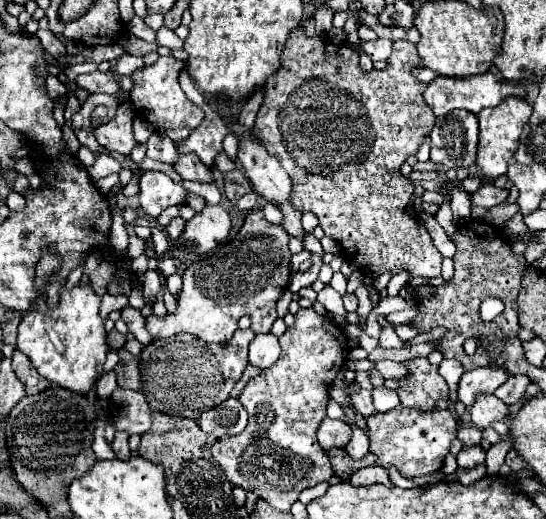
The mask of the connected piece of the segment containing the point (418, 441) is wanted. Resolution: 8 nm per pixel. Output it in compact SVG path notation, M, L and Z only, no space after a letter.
M395 407L385 413L375 413L371 417L365 417L369 437L369 453L377 457L377 465L383 469L395 467L403 477L407 479L423 479L427 475L433 475L443 467L443 461L449 453L449 447L453 439L457 437L455 419L449 411L435 409L433 413L425 413L419 409L405 409Z

